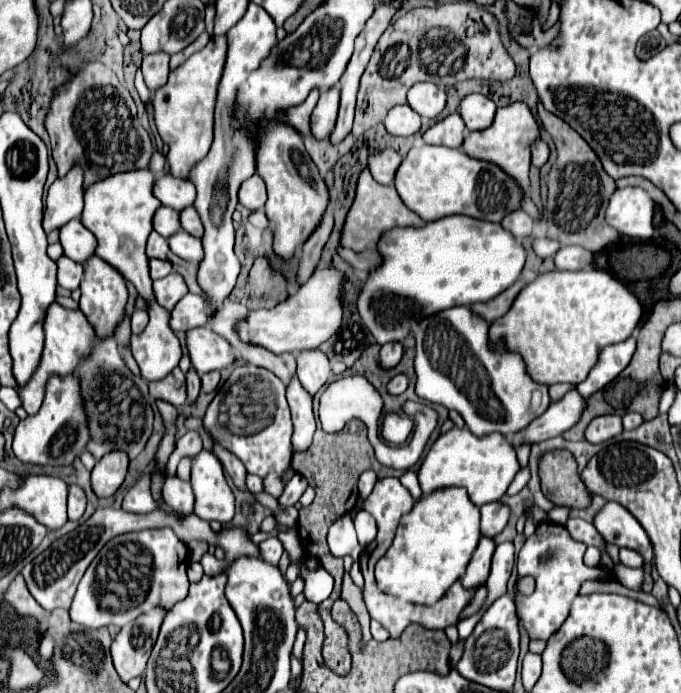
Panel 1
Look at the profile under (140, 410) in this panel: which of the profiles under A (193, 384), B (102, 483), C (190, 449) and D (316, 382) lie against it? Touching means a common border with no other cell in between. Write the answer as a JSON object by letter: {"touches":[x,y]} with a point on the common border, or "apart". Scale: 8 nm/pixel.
{"A":"apart","B":{"touches":[113,450]},"C":"apart","D":"apart"}

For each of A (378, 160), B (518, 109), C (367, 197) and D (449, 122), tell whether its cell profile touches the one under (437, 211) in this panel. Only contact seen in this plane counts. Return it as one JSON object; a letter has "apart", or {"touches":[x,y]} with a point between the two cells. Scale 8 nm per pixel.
{"A":{"touches":[396,171]},"B":{"touches":[496,164]},"C":{"touches":[407,206]},"D":{"touches":[440,145]}}

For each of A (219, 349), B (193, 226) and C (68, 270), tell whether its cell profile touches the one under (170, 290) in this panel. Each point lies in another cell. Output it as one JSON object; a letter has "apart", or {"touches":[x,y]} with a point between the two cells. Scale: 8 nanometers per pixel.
{"A":"apart","B":"apart","C":"apart"}

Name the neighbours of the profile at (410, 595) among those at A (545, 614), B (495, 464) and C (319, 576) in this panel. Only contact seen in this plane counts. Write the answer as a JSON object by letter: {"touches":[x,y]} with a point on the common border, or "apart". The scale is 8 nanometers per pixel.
{"A":"apart","B":{"touches":[456,486]},"C":"apart"}

